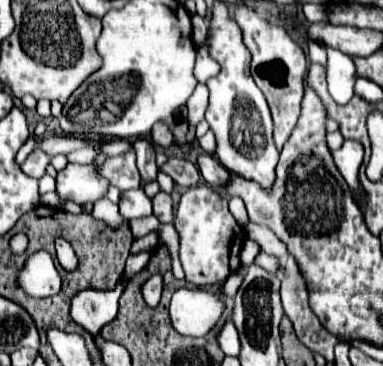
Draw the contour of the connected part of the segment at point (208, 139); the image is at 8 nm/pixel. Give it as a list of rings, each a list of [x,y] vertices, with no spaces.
[[[211,130],[198,139],[198,144],[204,152],[214,155],[216,149],[216,140],[214,133]]]

